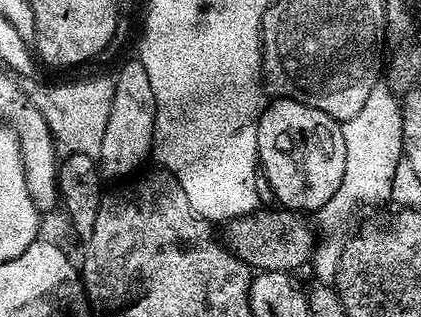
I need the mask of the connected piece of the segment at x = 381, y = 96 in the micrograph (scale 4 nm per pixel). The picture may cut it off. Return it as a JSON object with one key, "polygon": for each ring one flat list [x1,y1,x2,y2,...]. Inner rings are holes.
{"polygon":[[380,81,373,85,369,96,365,99,365,104,357,115,351,120,341,123,342,138,345,142,345,170,342,175,342,183,334,192,334,198,329,199,313,213,313,225,319,232,316,250,311,254,309,262,310,269,313,269,314,280,318,284,334,286,336,275,339,273,341,255,343,254,342,246,350,240,349,218,352,217,353,211,363,205,377,205,387,203,391,198,391,187,393,187,393,178,397,165,401,158,404,158,403,141,404,141,404,121,402,113,402,104,400,98,394,95,394,88,385,81]]}

